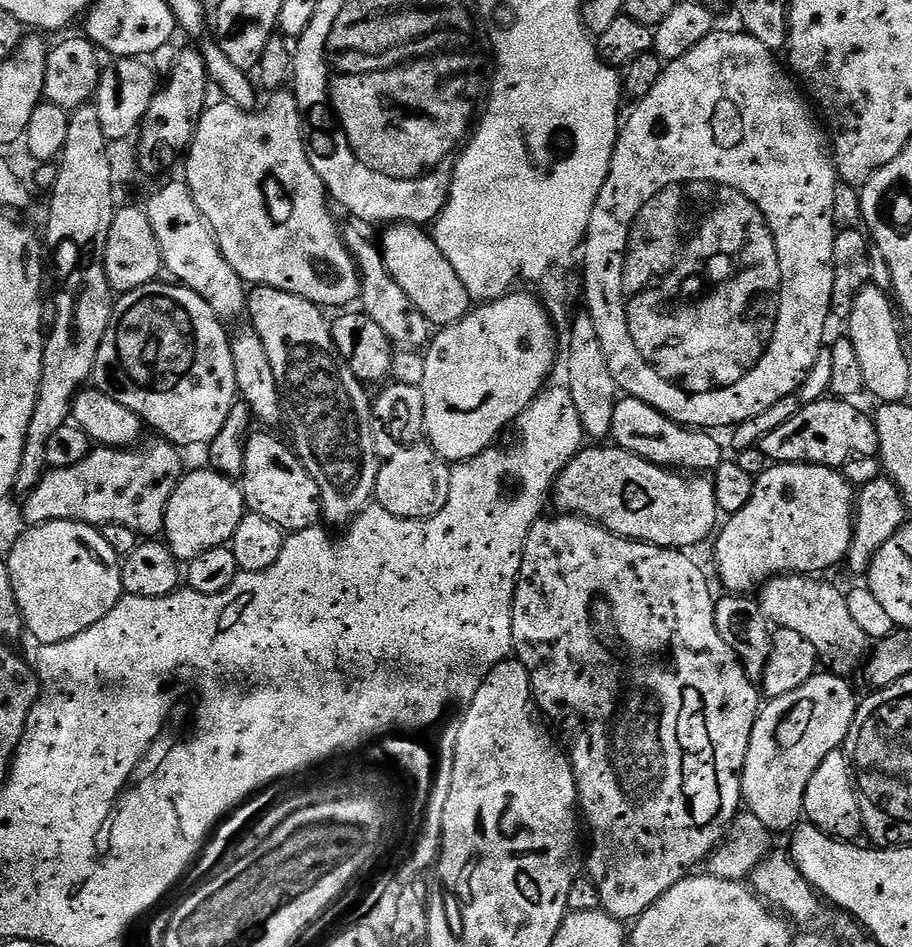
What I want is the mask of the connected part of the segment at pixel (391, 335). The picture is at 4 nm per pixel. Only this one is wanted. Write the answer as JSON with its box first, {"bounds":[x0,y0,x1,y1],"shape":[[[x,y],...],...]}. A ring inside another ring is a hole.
{"bounds":[354,243,430,349],"shape":[[[375,243],[360,244],[354,248],[354,255],[356,267],[360,269],[359,307],[370,318],[374,318],[374,322],[378,322],[378,326],[382,326],[388,339],[399,349],[423,349],[430,340],[428,320],[417,310],[414,302],[410,302],[410,298],[406,298],[406,290],[402,290],[402,286],[398,286],[398,282],[394,282],[394,278],[386,270],[386,262],[379,247]]]}

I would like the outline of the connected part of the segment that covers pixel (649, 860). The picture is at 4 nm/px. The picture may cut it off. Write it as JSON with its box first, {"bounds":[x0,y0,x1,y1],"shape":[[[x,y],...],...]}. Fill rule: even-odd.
{"bounds":[512,514,762,922],"shape":[[[556,514],[556,515],[560,515],[560,516],[552,516],[552,517],[550,517],[550,518],[549,518],[549,520],[547,520],[547,518],[541,518],[541,519],[539,519],[539,520],[536,520],[536,521],[535,521],[535,522],[534,522],[534,526],[530,526],[530,534],[526,534],[526,546],[525,546],[525,547],[524,547],[524,549],[523,549],[523,550],[522,550],[522,570],[518,570],[518,578],[517,578],[517,579],[516,579],[516,589],[515,589],[515,590],[514,590],[514,594],[513,594],[513,595],[512,595],[512,652],[513,652],[513,653],[514,653],[514,656],[515,656],[515,659],[517,659],[517,660],[519,660],[519,661],[520,661],[520,665],[521,665],[521,666],[522,666],[522,667],[523,667],[523,668],[525,668],[525,670],[526,670],[526,671],[527,671],[527,672],[528,672],[528,677],[529,677],[529,678],[530,678],[530,682],[531,682],[531,683],[532,683],[532,699],[533,699],[533,700],[535,700],[535,701],[536,701],[536,706],[537,706],[537,709],[539,709],[539,711],[540,711],[540,712],[541,712],[541,713],[543,713],[543,715],[544,715],[544,716],[545,716],[545,717],[547,717],[547,716],[546,716],[546,715],[548,715],[548,716],[549,716],[549,718],[550,718],[550,719],[552,719],[552,720],[553,720],[553,722],[554,722],[554,723],[556,723],[556,724],[557,724],[557,726],[558,726],[558,727],[560,727],[560,728],[561,728],[561,730],[562,730],[562,731],[564,731],[564,736],[565,736],[565,738],[566,738],[566,739],[568,739],[568,744],[567,744],[567,743],[566,743],[566,751],[567,751],[567,753],[568,753],[568,759],[569,759],[569,760],[571,760],[571,761],[572,761],[572,769],[573,769],[573,770],[574,770],[574,774],[575,774],[575,775],[576,775],[576,795],[577,795],[577,797],[578,797],[578,808],[579,808],[579,811],[580,811],[580,812],[581,812],[581,813],[582,813],[582,820],[583,820],[583,823],[584,823],[584,820],[585,820],[585,822],[586,822],[586,823],[588,823],[588,828],[589,828],[589,830],[590,830],[590,831],[592,831],[592,849],[590,849],[590,850],[589,850],[589,852],[588,852],[588,849],[587,849],[587,852],[586,852],[586,875],[587,875],[587,877],[588,877],[588,879],[589,879],[589,880],[592,880],[592,881],[593,881],[593,882],[594,882],[594,886],[598,886],[598,894],[602,894],[602,902],[601,902],[601,903],[600,903],[600,906],[601,906],[601,909],[603,909],[603,911],[605,911],[605,912],[607,912],[607,913],[608,913],[608,915],[610,915],[610,916],[612,916],[612,917],[614,917],[614,919],[615,919],[615,920],[618,920],[618,921],[621,921],[621,922],[635,922],[635,921],[637,921],[637,920],[639,920],[639,919],[640,919],[640,916],[641,916],[641,915],[642,915],[642,913],[643,913],[643,912],[644,912],[644,911],[645,911],[645,910],[647,910],[647,908],[648,908],[648,907],[649,907],[649,906],[651,906],[651,905],[652,905],[652,904],[653,904],[653,903],[654,903],[654,902],[658,902],[658,898],[662,898],[662,894],[666,894],[666,890],[670,890],[670,889],[671,889],[671,888],[672,888],[672,887],[673,887],[673,886],[674,886],[674,885],[675,885],[675,884],[676,884],[676,883],[677,883],[677,882],[678,882],[678,881],[679,881],[679,880],[682,880],[682,879],[684,879],[684,877],[685,877],[685,876],[687,876],[687,875],[689,875],[689,873],[691,873],[691,872],[692,872],[692,871],[693,871],[693,869],[695,869],[695,868],[692,868],[692,867],[694,867],[694,866],[695,866],[695,864],[700,864],[700,865],[703,865],[703,864],[704,864],[704,863],[705,863],[705,861],[707,861],[707,859],[708,859],[708,857],[709,857],[709,856],[710,856],[710,855],[712,855],[712,853],[713,853],[713,852],[714,852],[714,850],[716,850],[716,848],[717,848],[717,846],[718,846],[718,845],[719,845],[719,844],[720,844],[720,843],[721,843],[721,840],[720,840],[720,838],[721,838],[721,837],[722,837],[722,836],[723,836],[723,834],[724,834],[724,830],[725,830],[725,834],[726,834],[726,831],[727,831],[727,830],[728,830],[728,829],[729,829],[729,826],[730,826],[730,823],[731,823],[731,822],[732,822],[732,821],[733,821],[733,820],[734,820],[734,819],[736,819],[736,817],[737,817],[737,815],[738,815],[738,813],[739,813],[739,812],[740,812],[740,811],[741,811],[741,808],[742,808],[742,799],[741,799],[741,780],[742,780],[742,778],[743,778],[743,764],[744,764],[744,763],[745,763],[745,762],[746,762],[746,754],[747,754],[747,747],[748,747],[748,746],[750,746],[750,738],[751,738],[751,731],[752,731],[752,730],[754,730],[754,724],[755,724],[755,720],[756,720],[756,719],[757,719],[757,718],[758,718],[758,717],[759,717],[759,714],[760,714],[760,712],[761,712],[761,707],[762,707],[762,696],[761,696],[761,693],[760,693],[760,692],[759,692],[759,691],[758,691],[758,688],[757,688],[757,685],[756,685],[756,684],[755,684],[755,683],[754,683],[754,682],[753,682],[753,681],[752,681],[752,679],[750,679],[750,678],[749,678],[749,676],[748,676],[748,675],[747,675],[747,674],[746,674],[746,670],[745,670],[745,669],[744,669],[744,667],[743,667],[743,666],[742,666],[742,662],[741,662],[741,661],[740,661],[740,660],[739,660],[739,659],[738,659],[738,657],[736,657],[736,652],[735,652],[735,651],[734,651],[734,650],[730,650],[730,646],[729,646],[729,645],[728,645],[728,644],[727,644],[727,643],[726,643],[726,642],[725,642],[725,641],[724,641],[724,639],[722,639],[722,637],[721,637],[721,636],[720,636],[720,635],[719,635],[719,634],[718,634],[718,630],[717,630],[717,629],[716,629],[716,617],[715,617],[715,615],[714,615],[714,595],[713,595],[713,596],[712,596],[712,592],[711,592],[711,590],[710,590],[710,589],[708,589],[708,580],[707,580],[707,578],[706,578],[706,577],[704,577],[704,572],[703,572],[703,570],[702,570],[702,569],[700,569],[700,568],[699,568],[699,566],[698,566],[698,565],[696,565],[696,564],[695,564],[695,562],[694,562],[694,561],[692,561],[692,560],[691,560],[691,558],[690,558],[690,557],[688,557],[688,555],[689,555],[689,553],[688,553],[688,552],[687,552],[687,551],[684,551],[684,550],[677,550],[677,549],[674,549],[674,548],[659,548],[659,546],[657,546],[657,544],[646,544],[646,543],[644,543],[644,541],[643,541],[643,540],[627,540],[627,539],[626,539],[626,538],[625,538],[625,537],[624,537],[624,536],[615,536],[615,534],[614,534],[614,533],[613,533],[613,532],[612,532],[612,531],[610,531],[610,530],[609,530],[609,528],[604,528],[604,527],[602,527],[602,525],[601,525],[601,524],[598,524],[598,523],[596,523],[596,521],[594,521],[594,520],[590,520],[590,519],[587,519],[587,518],[585,518],[585,517],[582,517],[582,516],[578,516],[578,515],[575,515],[575,514]]]}

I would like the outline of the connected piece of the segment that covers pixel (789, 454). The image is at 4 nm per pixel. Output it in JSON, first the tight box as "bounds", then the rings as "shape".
{"bounds":[758,398,880,469],"shape":[[[825,398],[801,405],[790,418],[764,435],[758,448],[773,463],[805,463],[841,469],[852,457],[875,457],[880,450],[875,421],[859,412],[855,403],[845,399]]]}

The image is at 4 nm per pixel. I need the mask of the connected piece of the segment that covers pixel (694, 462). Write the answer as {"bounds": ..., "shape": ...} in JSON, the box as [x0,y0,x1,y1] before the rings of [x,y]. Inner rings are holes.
{"bounds":[610,398,722,470],"shape":[[[620,398],[612,414],[610,433],[615,447],[625,448],[635,456],[641,456],[652,464],[673,470],[714,470],[722,462],[720,444],[708,430],[693,430],[682,424],[675,424],[669,416],[663,416],[646,402],[631,398]]]}

